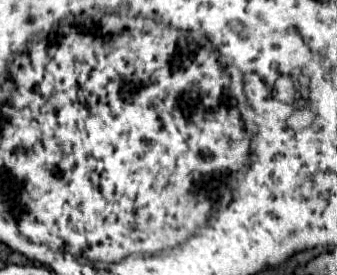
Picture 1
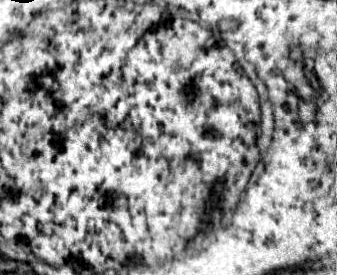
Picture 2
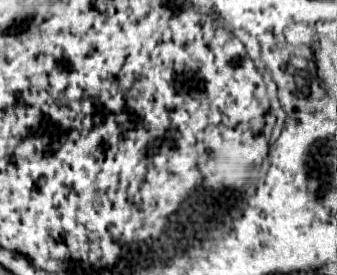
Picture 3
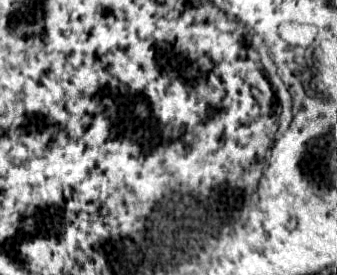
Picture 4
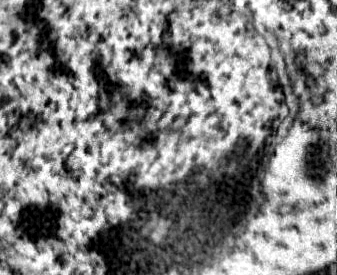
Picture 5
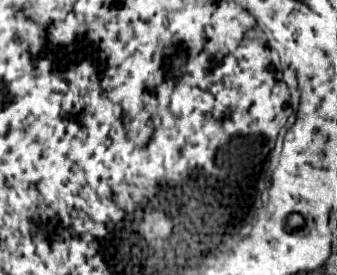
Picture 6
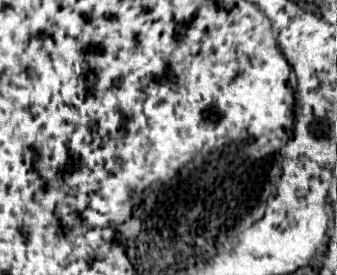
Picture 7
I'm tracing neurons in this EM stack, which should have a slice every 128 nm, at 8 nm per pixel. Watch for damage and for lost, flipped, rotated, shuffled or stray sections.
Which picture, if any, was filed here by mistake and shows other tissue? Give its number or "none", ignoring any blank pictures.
none

